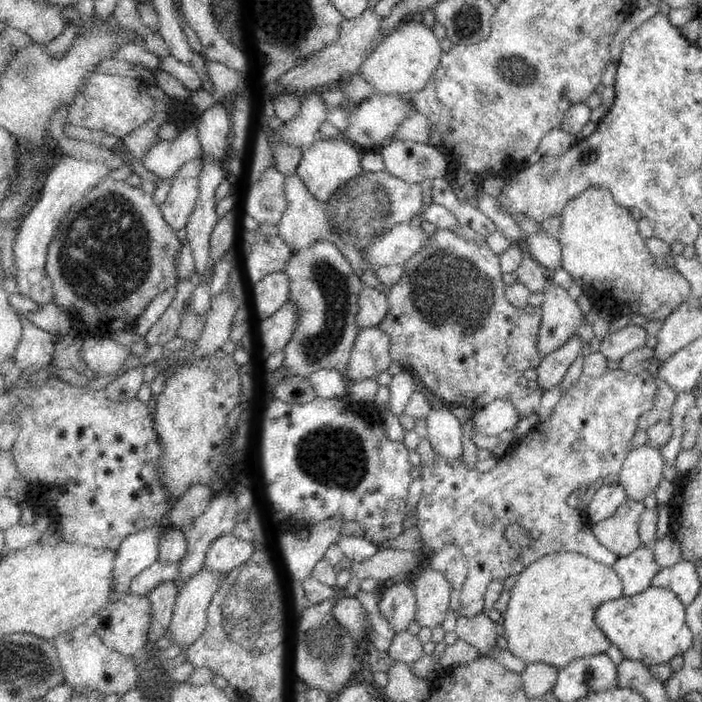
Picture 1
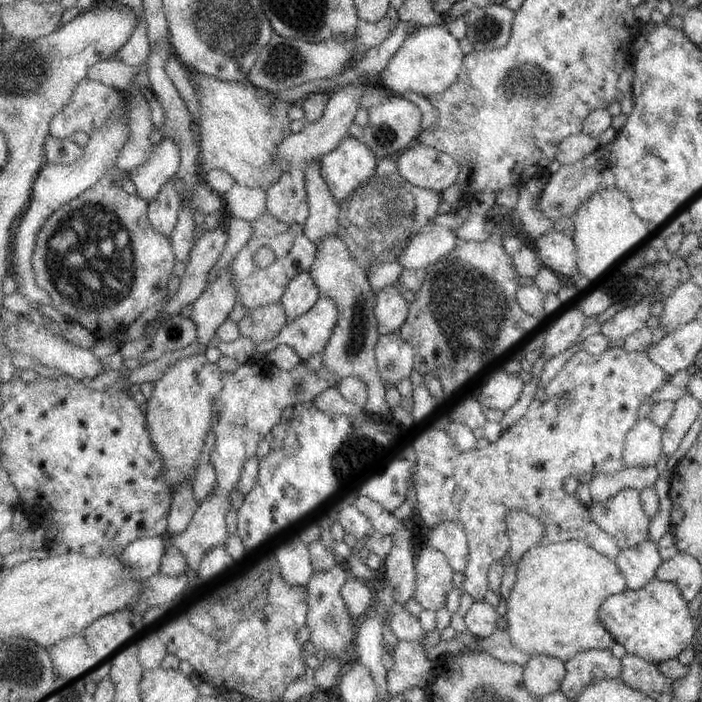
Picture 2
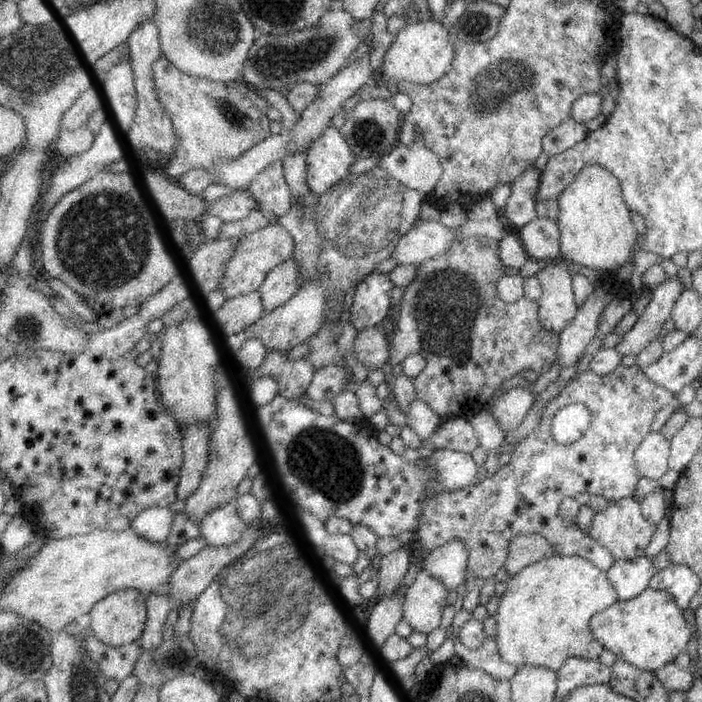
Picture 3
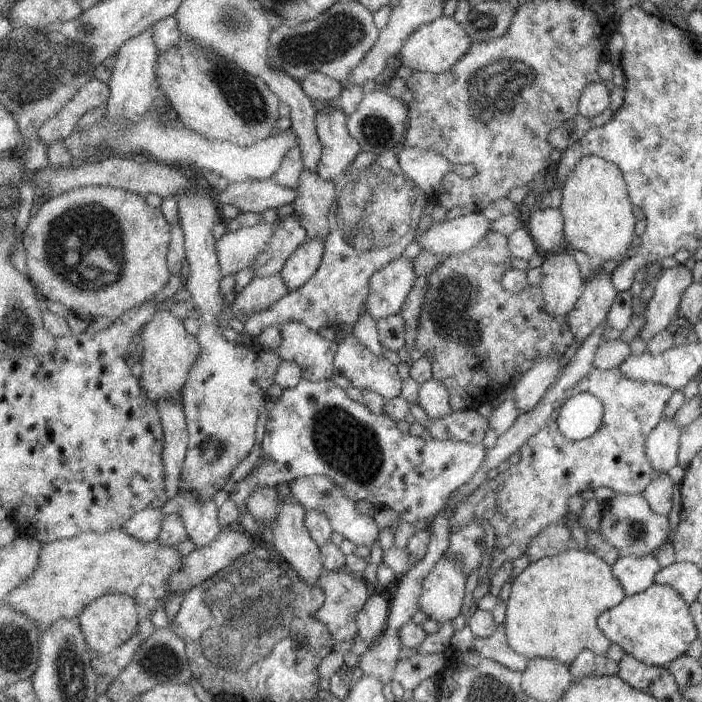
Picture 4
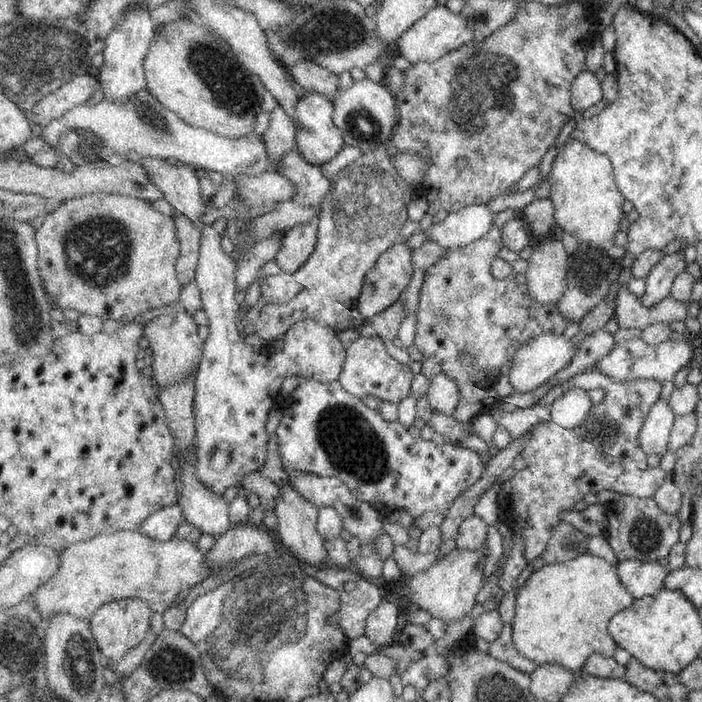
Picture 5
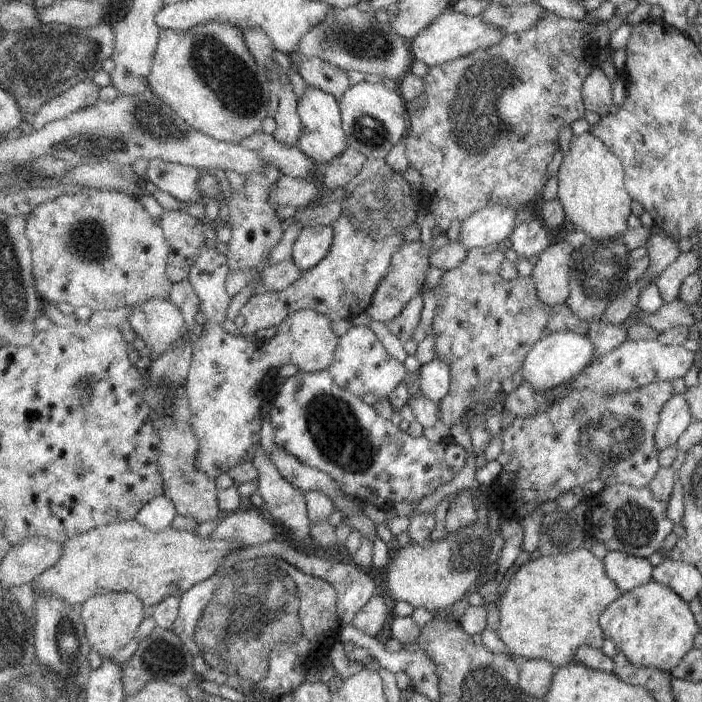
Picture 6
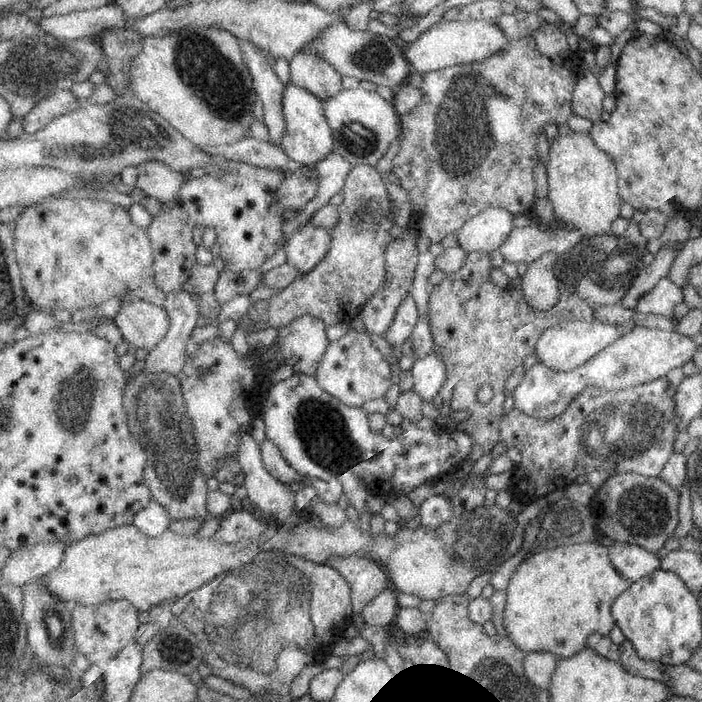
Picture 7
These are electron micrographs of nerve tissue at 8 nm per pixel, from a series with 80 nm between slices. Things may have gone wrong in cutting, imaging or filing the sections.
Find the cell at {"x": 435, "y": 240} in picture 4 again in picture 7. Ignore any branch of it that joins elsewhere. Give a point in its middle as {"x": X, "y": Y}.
{"x": 488, "y": 231}

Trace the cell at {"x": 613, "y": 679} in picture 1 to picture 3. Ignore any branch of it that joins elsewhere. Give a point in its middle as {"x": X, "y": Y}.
{"x": 578, "y": 672}

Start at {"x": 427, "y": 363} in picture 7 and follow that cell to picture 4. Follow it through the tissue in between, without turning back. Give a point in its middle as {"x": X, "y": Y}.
{"x": 435, "y": 398}

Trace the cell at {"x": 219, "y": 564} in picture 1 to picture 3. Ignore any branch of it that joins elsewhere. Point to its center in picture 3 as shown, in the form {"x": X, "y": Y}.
{"x": 223, "y": 528}

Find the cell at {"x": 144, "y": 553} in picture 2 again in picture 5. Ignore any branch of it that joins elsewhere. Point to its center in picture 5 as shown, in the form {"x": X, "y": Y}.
{"x": 163, "y": 525}

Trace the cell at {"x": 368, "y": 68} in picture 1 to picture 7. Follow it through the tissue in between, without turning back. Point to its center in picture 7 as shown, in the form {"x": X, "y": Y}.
{"x": 452, "y": 43}

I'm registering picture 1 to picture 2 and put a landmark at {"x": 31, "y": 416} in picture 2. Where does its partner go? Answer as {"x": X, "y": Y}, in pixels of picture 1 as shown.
{"x": 33, "y": 402}

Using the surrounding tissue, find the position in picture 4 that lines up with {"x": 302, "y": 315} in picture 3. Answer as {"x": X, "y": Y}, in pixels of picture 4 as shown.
{"x": 320, "y": 305}

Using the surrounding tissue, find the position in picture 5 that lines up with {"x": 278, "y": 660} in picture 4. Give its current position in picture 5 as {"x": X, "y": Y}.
{"x": 288, "y": 665}

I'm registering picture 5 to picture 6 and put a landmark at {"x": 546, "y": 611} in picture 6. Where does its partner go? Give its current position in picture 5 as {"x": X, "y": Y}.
{"x": 556, "y": 616}

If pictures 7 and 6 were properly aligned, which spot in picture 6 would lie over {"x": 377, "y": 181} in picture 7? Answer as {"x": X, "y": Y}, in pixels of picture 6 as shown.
{"x": 387, "y": 173}

